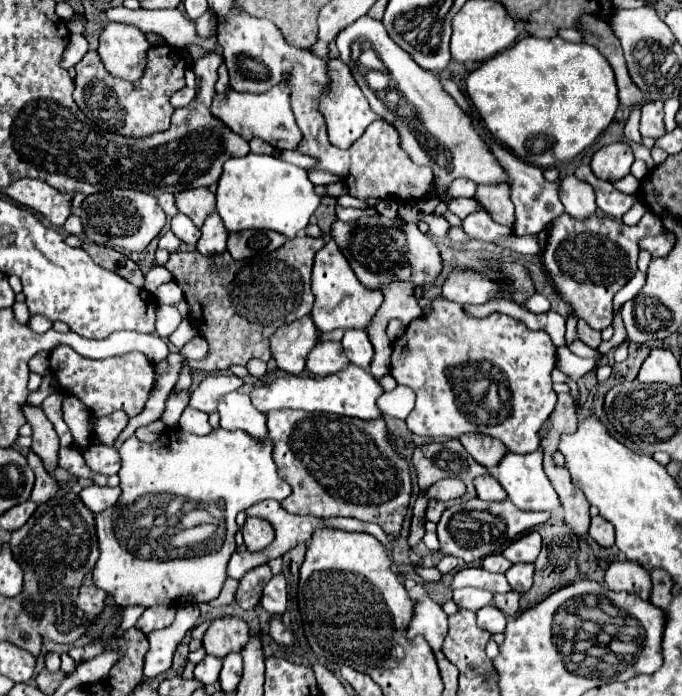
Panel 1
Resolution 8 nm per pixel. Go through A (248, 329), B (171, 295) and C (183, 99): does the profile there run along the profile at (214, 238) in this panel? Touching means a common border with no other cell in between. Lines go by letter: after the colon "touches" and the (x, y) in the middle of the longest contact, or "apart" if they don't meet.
A: touches (209, 254)
B: apart
C: apart

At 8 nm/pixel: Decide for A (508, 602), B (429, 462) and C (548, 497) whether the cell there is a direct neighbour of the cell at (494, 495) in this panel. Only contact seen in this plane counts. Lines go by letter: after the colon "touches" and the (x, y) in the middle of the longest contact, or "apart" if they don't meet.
A: apart
B: touches (474, 484)
C: touches (500, 485)

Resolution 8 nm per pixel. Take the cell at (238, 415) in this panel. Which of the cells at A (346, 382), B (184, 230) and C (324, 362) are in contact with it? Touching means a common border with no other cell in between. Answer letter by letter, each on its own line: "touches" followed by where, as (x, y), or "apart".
A: touches (254, 404)
B: apart
C: apart

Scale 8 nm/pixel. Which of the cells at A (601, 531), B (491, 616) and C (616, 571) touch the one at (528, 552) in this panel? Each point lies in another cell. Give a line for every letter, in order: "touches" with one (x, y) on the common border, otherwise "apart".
A: apart
B: apart
C: apart

